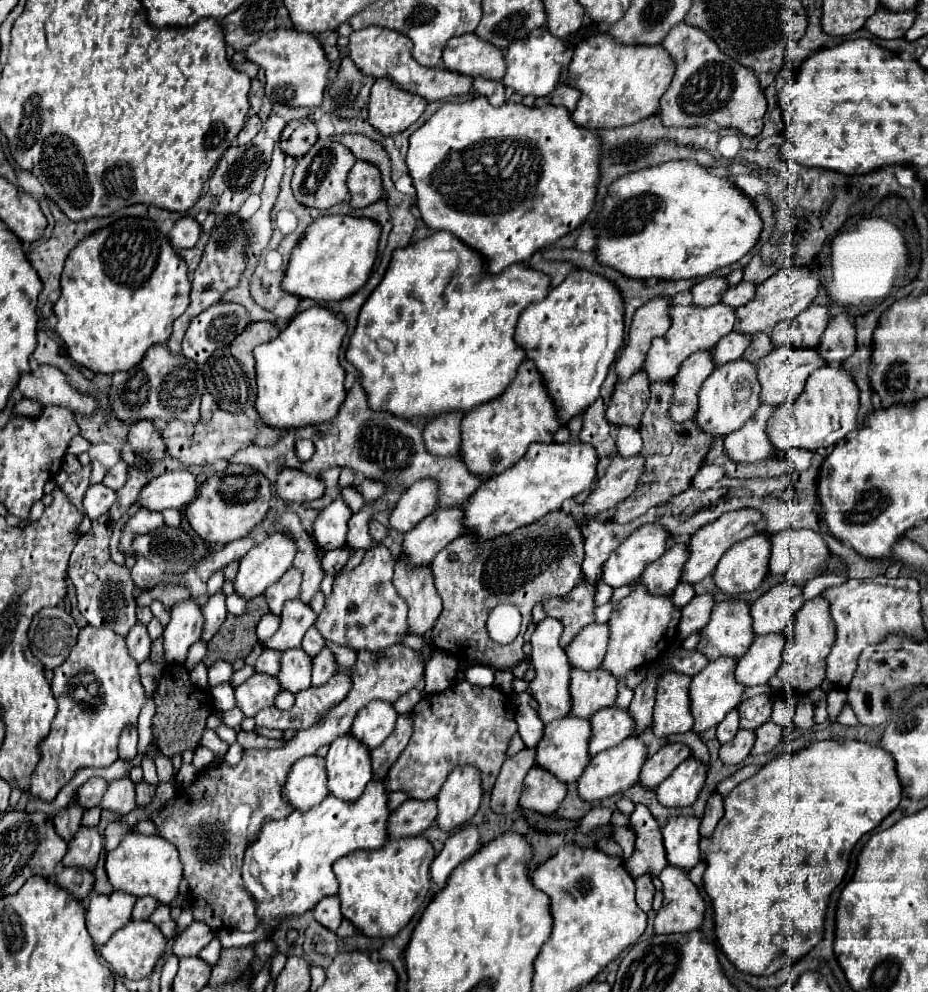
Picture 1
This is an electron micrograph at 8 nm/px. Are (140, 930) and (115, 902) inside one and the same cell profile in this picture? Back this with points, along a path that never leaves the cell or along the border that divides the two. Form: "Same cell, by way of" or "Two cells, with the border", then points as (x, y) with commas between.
Two cells, with the border (98, 951), (118, 929), (121, 929), (133, 920)

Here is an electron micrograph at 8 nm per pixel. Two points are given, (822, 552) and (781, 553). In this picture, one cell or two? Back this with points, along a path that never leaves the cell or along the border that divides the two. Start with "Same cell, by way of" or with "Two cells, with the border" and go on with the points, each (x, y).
Same cell, by way of (786, 537)

